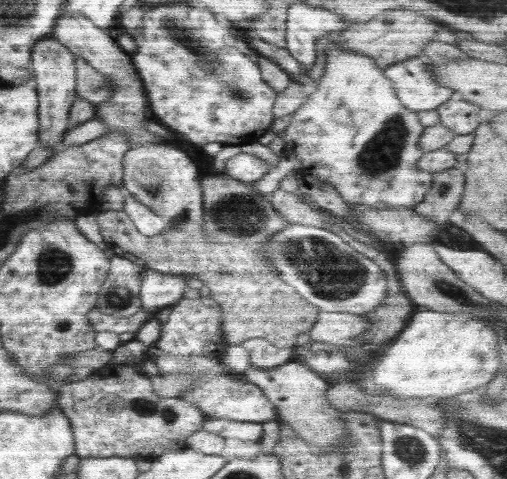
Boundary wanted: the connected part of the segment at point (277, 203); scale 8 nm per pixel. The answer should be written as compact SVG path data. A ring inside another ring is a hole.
M282 189L274 190L269 195L270 204L282 218L288 218L290 223L328 229L321 213L314 207L303 203L296 193Z

